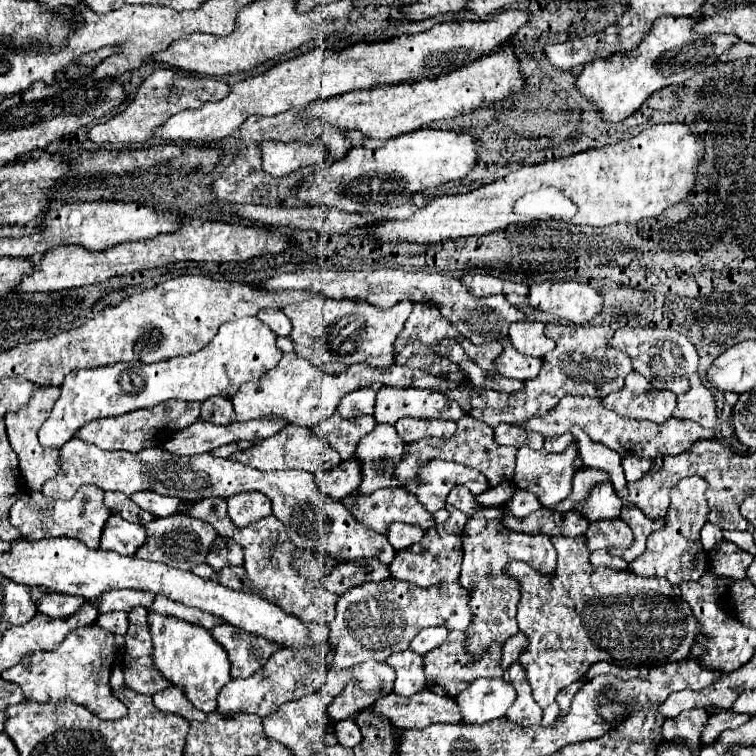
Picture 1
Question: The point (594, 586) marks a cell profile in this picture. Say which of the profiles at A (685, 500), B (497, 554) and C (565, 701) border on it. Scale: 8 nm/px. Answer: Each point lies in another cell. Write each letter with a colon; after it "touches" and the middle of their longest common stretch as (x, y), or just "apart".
A: touches (653, 576)
B: touches (536, 571)
C: touches (566, 686)

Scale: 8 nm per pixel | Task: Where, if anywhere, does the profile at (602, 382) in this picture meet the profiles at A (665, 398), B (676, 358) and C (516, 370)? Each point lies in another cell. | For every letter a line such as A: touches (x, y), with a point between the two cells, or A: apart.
A: touches (619, 389)
B: touches (630, 362)
C: touches (538, 374)

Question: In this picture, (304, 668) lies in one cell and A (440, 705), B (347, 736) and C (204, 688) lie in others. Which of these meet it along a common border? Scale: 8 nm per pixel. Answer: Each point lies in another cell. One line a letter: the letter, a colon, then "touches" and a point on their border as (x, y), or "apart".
A: apart
B: apart
C: touches (219, 691)

